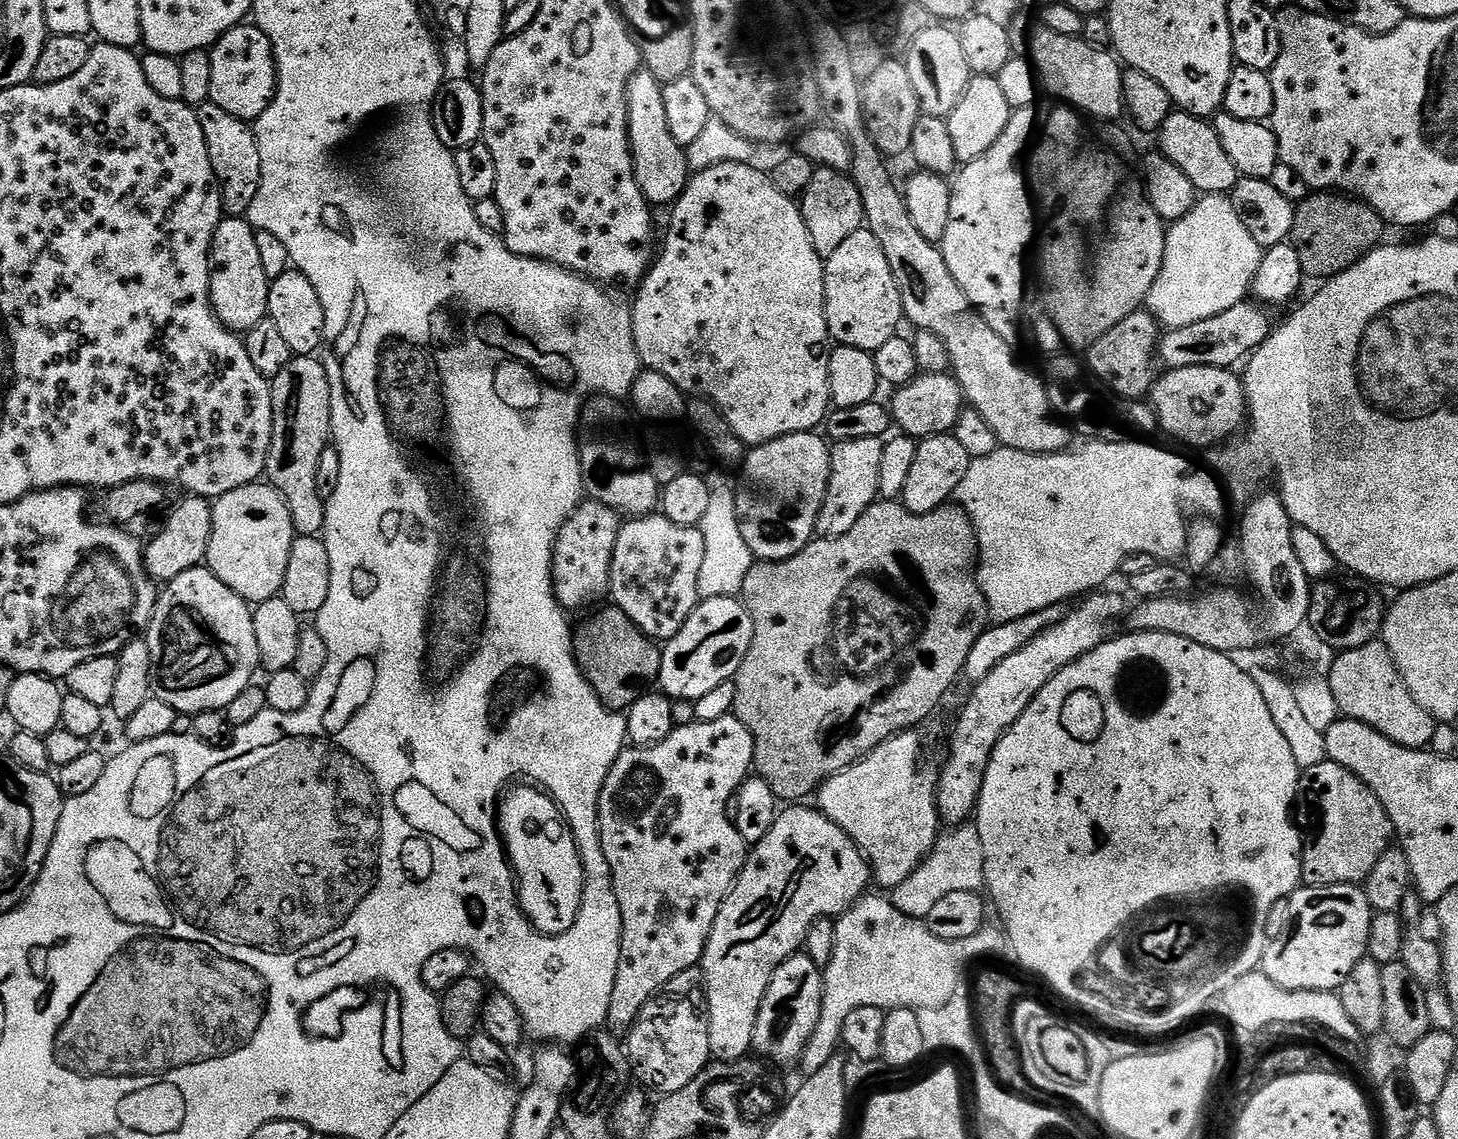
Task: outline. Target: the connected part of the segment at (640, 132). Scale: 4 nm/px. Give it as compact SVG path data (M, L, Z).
M646 70L635 72L628 83L628 141L636 181L649 205L675 204L690 179L688 153L681 144L674 142L662 106L662 85Z

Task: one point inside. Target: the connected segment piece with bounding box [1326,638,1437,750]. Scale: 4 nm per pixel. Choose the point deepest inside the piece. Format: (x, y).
(1367, 687)

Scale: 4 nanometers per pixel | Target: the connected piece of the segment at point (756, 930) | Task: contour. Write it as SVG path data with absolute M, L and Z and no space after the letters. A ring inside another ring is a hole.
M794 804L784 809L777 815L774 826L767 832L766 837L762 838L750 851L747 862L743 870L736 876L736 882L732 886L732 891L725 898L723 906L718 910L718 918L710 930L708 945L704 947L704 958L702 961L702 979L706 989L706 1011L708 1014L708 1033L710 1034L710 1046L712 1055L717 1061L731 1062L733 1060L743 1060L753 1051L752 1035L756 1029L756 1019L760 1013L760 1007L764 1001L766 990L772 981L774 970L782 966L791 956L797 955L805 947L805 940L811 926L820 917L839 918L855 900L860 899L867 891L867 884L871 883L871 865L857 850L853 842L843 830L818 808L806 807L806 804Z

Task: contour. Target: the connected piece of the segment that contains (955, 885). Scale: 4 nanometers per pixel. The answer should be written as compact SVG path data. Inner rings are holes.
M966 822L947 832L937 839L935 847L906 882L900 883L891 891L891 902L902 914L924 920L931 912L932 906L946 894L964 891L977 893L983 889L984 855L976 826Z

